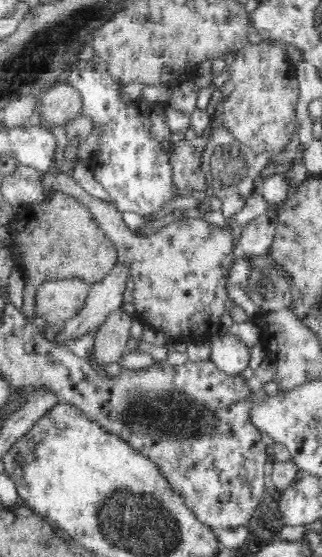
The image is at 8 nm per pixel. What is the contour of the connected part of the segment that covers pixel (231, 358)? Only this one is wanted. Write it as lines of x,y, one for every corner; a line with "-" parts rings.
215,333
208,339
211,349
210,359
229,375
241,373
250,366
251,348
236,336

